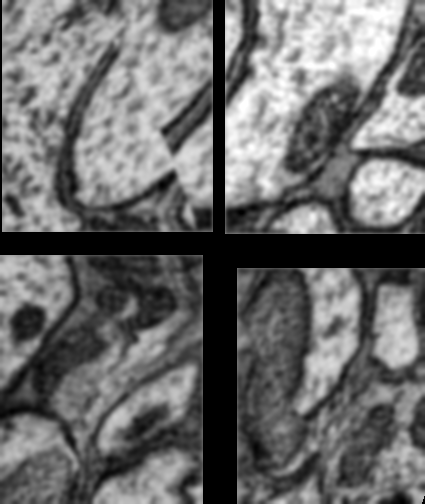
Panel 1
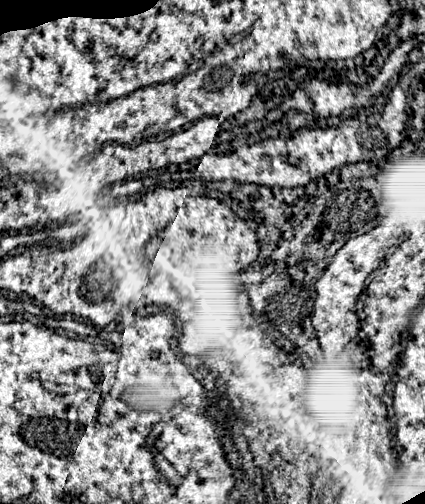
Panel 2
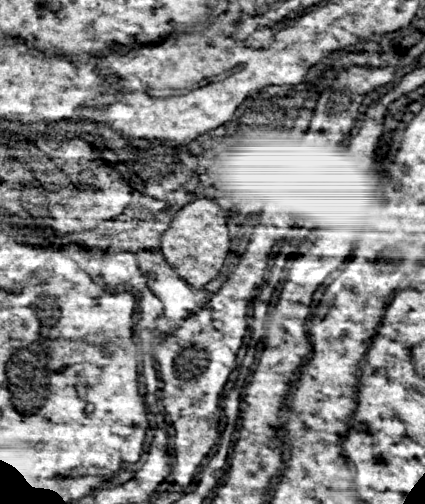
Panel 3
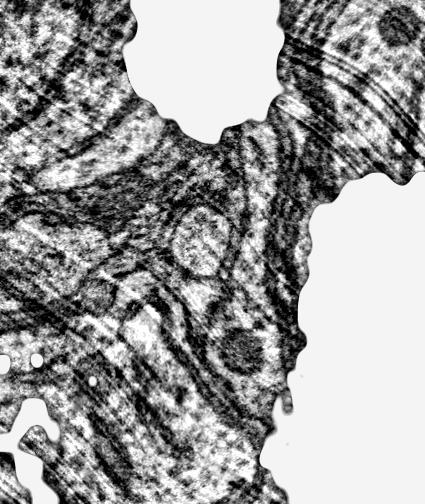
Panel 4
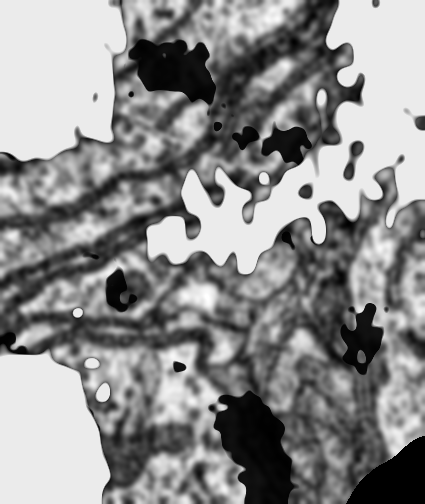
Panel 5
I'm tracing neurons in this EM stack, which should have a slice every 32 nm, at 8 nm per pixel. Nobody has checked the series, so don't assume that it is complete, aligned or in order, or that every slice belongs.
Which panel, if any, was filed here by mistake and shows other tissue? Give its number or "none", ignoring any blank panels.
1

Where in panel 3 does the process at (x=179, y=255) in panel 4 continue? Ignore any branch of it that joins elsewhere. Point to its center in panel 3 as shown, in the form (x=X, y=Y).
(x=196, y=243)

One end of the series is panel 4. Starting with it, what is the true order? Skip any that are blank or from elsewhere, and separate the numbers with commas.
4, 2, 3, 5

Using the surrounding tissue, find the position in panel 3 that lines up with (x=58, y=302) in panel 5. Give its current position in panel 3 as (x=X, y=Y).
(x=187, y=441)

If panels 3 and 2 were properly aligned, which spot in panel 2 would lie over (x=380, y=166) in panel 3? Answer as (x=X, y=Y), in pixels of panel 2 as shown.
(x=314, y=70)

